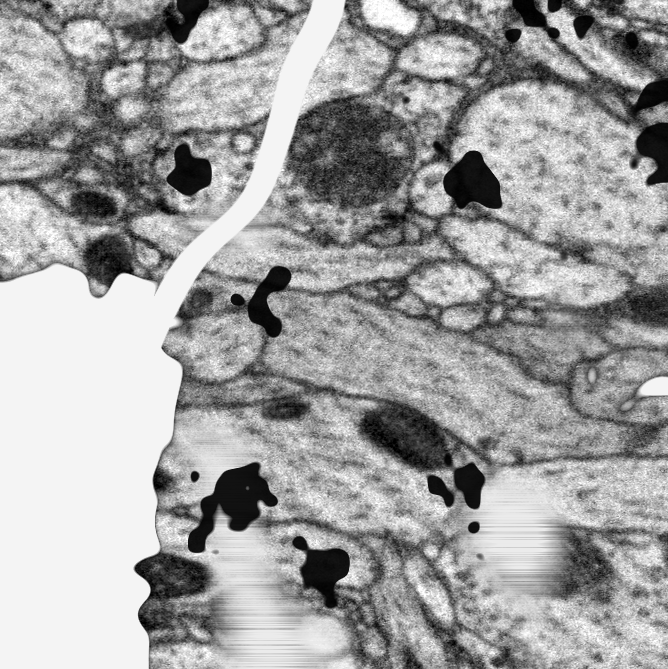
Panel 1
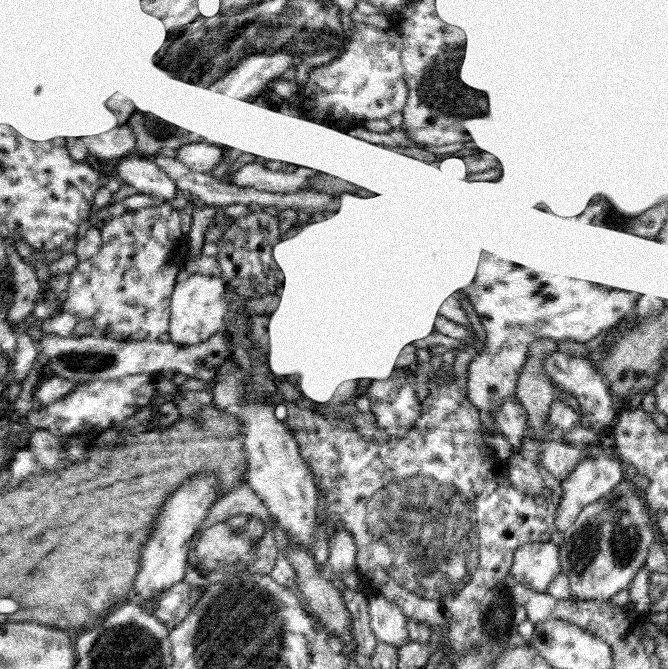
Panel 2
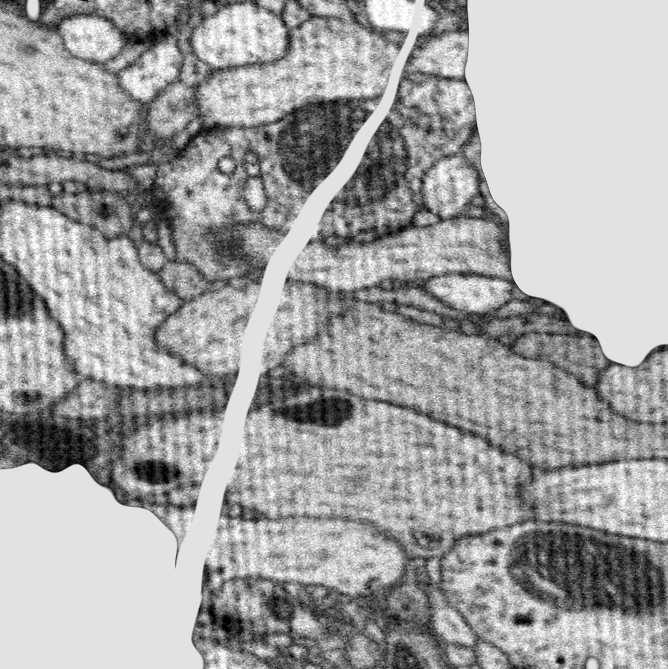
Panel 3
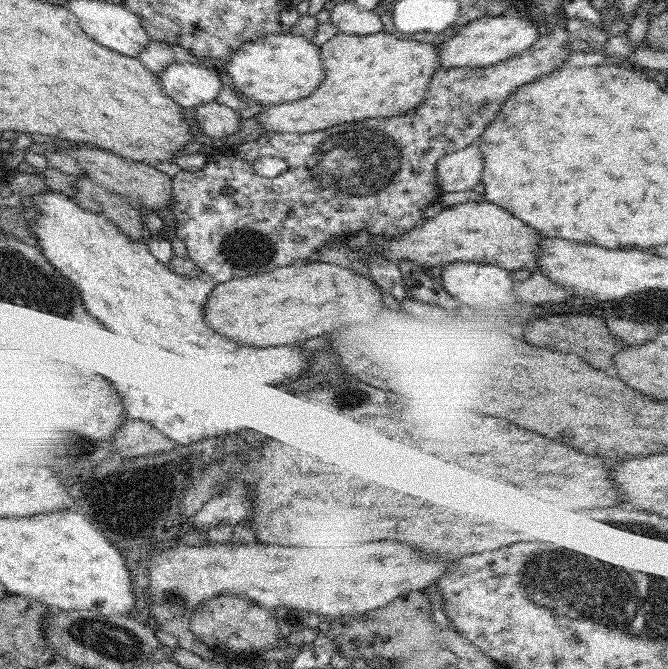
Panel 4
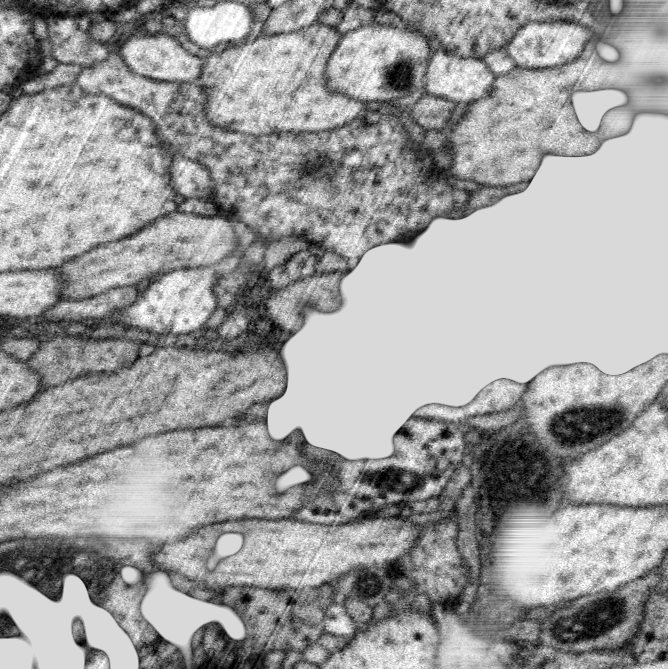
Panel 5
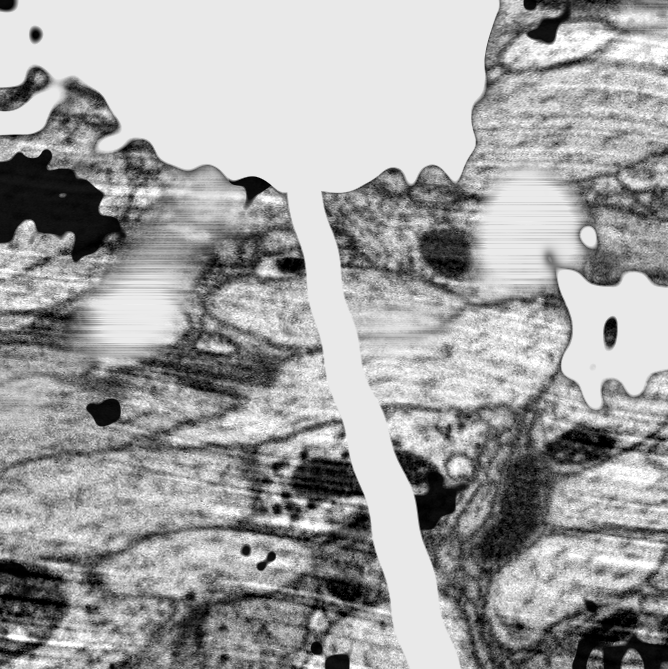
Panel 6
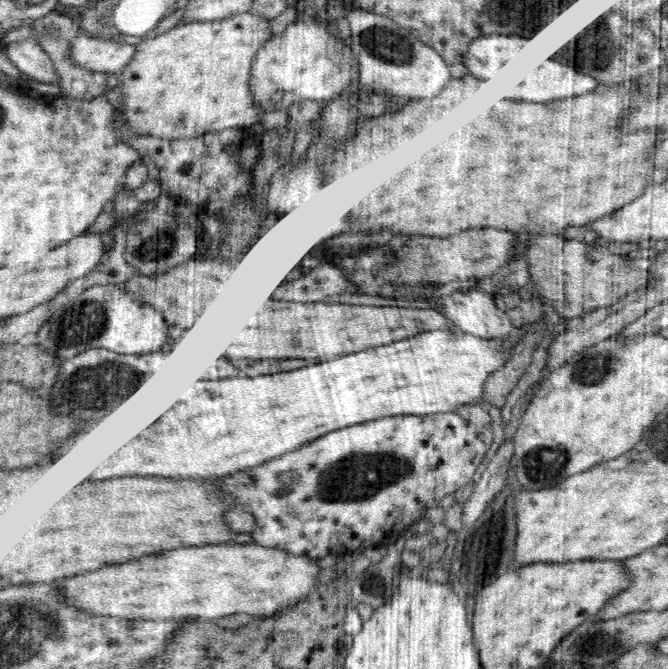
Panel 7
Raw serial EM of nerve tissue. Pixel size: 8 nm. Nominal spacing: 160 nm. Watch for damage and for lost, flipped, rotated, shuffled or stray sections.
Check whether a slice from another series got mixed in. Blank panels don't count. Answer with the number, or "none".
2

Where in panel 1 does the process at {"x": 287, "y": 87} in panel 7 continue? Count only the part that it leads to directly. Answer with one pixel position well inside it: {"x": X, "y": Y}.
{"x": 221, "y": 31}

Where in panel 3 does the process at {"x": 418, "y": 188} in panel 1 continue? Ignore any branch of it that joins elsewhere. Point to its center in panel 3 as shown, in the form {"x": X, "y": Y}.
{"x": 452, "y": 182}

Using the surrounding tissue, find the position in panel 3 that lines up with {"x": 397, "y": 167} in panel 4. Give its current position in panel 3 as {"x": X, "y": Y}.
{"x": 398, "y": 173}

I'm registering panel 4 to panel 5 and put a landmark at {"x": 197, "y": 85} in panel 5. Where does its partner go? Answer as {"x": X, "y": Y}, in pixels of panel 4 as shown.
{"x": 472, "y": 73}

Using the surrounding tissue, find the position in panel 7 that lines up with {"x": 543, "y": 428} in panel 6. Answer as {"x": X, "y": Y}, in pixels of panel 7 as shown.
{"x": 533, "y": 436}

